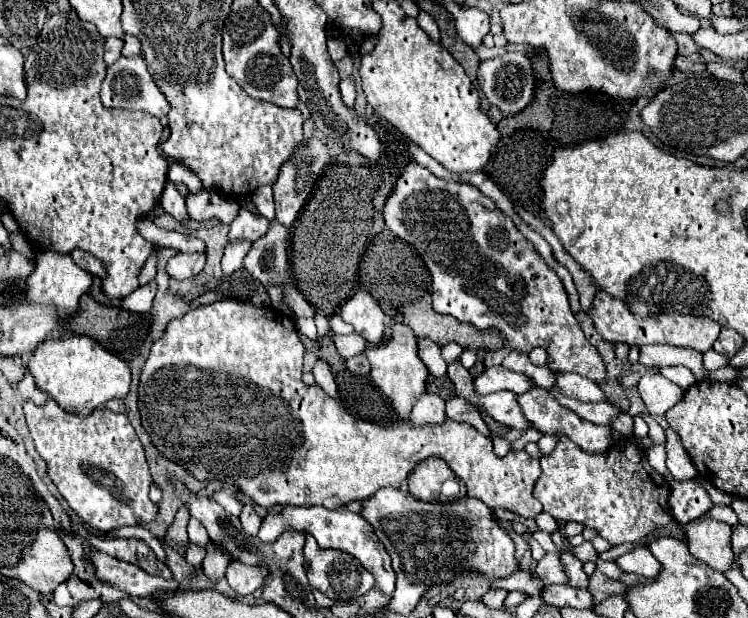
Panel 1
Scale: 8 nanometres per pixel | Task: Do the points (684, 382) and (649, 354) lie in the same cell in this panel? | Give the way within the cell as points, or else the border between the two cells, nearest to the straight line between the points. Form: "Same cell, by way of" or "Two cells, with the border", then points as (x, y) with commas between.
Two cells, with the border (657, 371), (659, 371), (662, 367), (681, 365), (684, 367), (688, 367), (688, 369), (691, 369), (694, 372), (697, 382)

